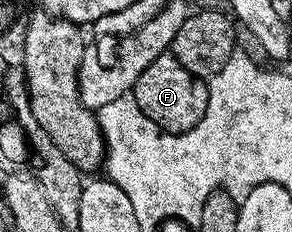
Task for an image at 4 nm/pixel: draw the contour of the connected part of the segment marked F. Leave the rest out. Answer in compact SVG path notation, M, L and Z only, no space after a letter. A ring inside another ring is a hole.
M170 54L157 56L141 76L137 76L133 91L137 104L153 124L166 130L168 134L187 135L205 116L205 108L211 102L208 83L202 78L195 78Z

